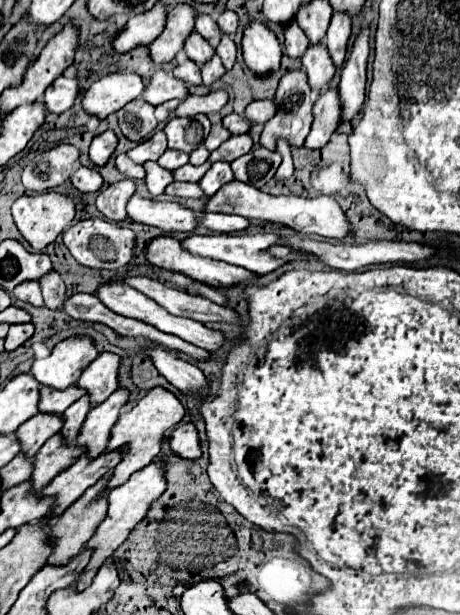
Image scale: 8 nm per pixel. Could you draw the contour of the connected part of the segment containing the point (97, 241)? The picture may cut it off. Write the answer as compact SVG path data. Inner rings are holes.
M89 218L73 224L63 234L63 244L69 248L71 256L85 268L93 270L117 270L123 268L123 264L129 264L135 250L135 232L119 226L117 222L107 222L101 218Z

